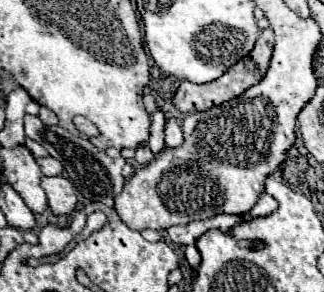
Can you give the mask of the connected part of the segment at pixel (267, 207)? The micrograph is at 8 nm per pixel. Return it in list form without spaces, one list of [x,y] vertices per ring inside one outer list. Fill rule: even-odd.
[[[262,194],[262,198],[256,202],[256,206],[254,206],[244,218],[250,220],[250,218],[258,218],[258,216],[268,216],[268,214],[272,214],[276,208],[278,208],[278,202],[276,202],[270,194]]]

